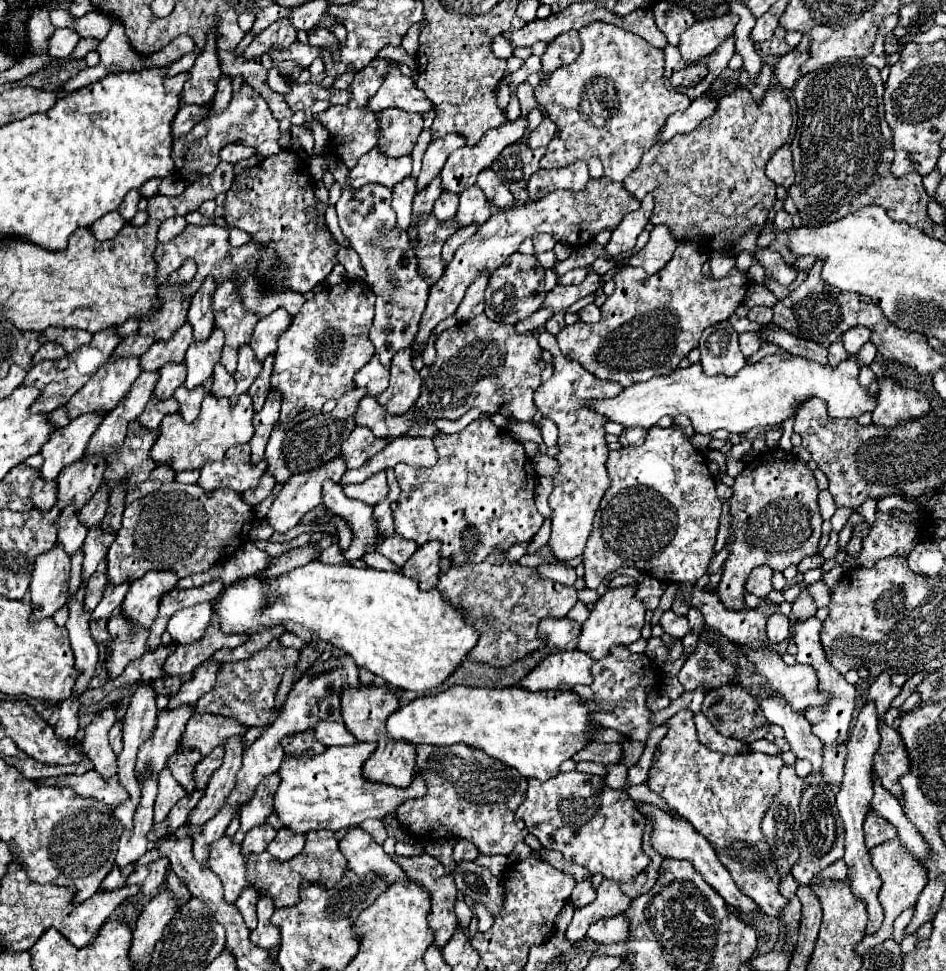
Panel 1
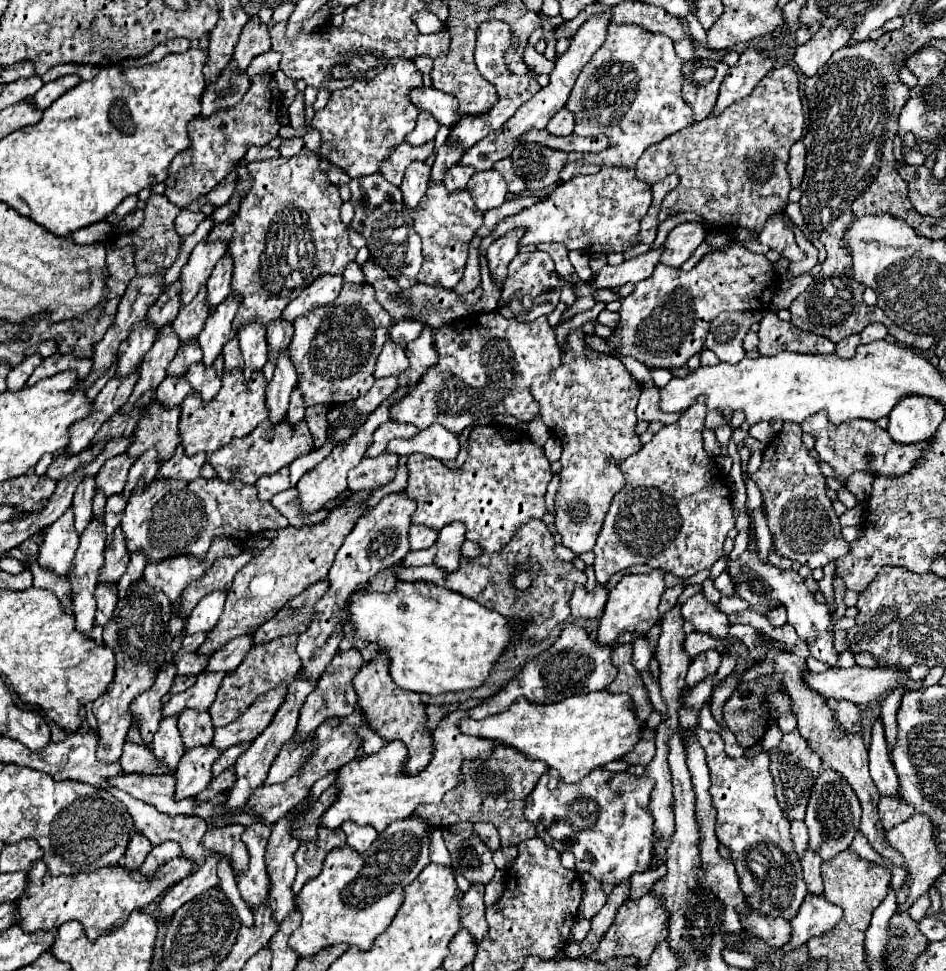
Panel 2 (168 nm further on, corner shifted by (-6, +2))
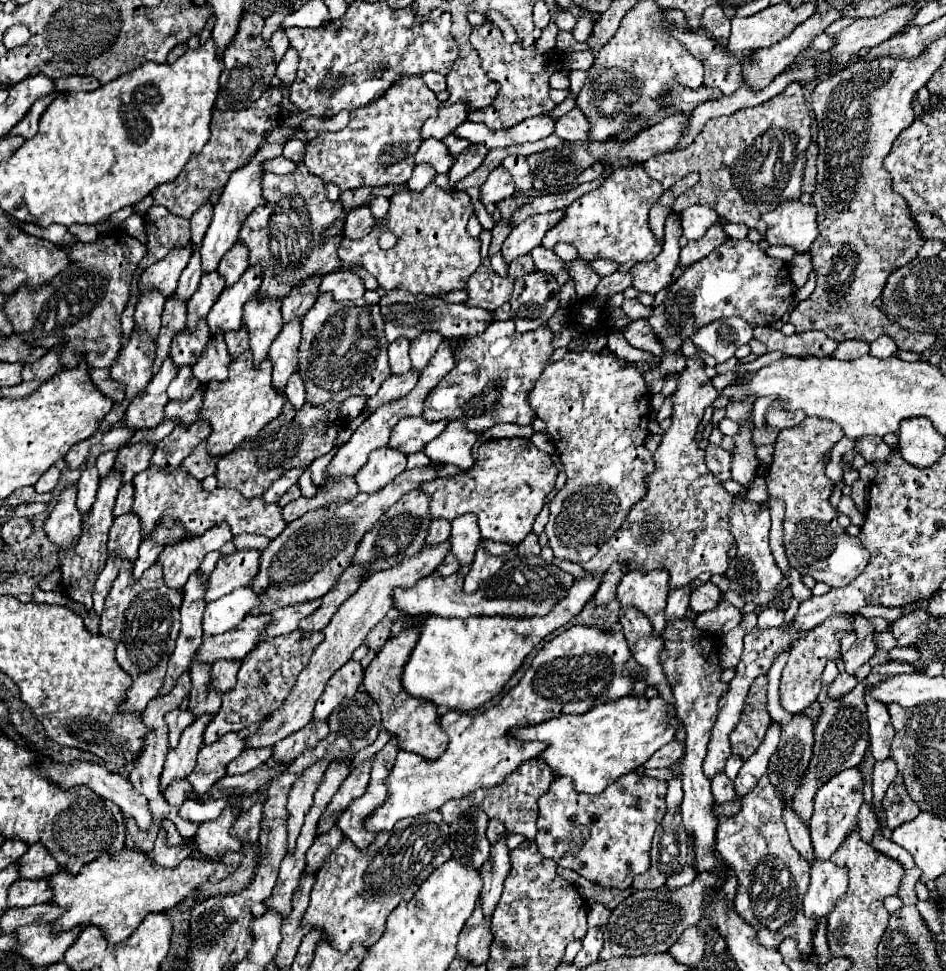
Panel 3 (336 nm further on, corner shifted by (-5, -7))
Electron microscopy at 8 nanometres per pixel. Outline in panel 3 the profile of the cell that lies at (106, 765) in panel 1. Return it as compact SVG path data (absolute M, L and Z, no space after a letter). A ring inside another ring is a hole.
M123 560L117 580L105 600L101 612L99 632L117 642L117 662L127 674L131 674L133 684L127 694L127 700L119 710L125 712L143 712L151 698L157 696L163 686L167 660L175 648L175 638L181 630L179 608L183 602L183 590L173 590L163 580L163 566L159 560L143 572L139 580L133 578L133 562Z

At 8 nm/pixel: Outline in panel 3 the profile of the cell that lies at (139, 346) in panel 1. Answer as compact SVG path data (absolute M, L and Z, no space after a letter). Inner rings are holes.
M199 250L193 252L187 268L183 270L181 278L179 278L179 286L175 290L175 296L177 298L183 298L183 300L189 300L191 294L199 288L199 280L203 276L203 270L201 270L201 254Z

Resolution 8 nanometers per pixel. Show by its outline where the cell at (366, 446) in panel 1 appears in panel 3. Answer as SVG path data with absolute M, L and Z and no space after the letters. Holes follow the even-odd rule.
M423 416L417 418L403 418L399 424L393 428L389 446L395 446L403 450L403 454L411 452L421 452L433 438L437 438L449 420L439 420L439 422L427 422Z

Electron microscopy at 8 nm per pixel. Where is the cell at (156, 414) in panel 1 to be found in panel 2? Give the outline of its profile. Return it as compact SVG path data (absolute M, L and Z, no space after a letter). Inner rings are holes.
M166 377L156 389L156 401L164 409L172 409L178 407L190 393L192 387L188 387L188 381L184 381L184 377Z

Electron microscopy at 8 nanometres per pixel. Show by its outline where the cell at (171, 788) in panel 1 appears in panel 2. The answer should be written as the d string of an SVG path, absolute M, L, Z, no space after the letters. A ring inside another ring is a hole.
M214 745L208 747L196 747L196 749L188 749L176 769L176 791L174 791L174 799L186 799L186 797L194 797L200 791L204 791L208 787L208 783L212 781L212 763L216 761L216 757L220 757L220 749L216 749Z

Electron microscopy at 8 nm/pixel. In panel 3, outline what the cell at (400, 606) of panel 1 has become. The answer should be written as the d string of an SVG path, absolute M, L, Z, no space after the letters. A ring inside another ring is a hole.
M587 572L585 578L579 578L569 596L551 610L547 616L539 618L503 618L503 616L471 616L467 620L461 618L407 618L407 626L419 626L419 642L411 652L409 662L403 670L403 686L411 696L429 700L437 706L445 706L449 710L473 712L501 694L503 686L509 678L521 668L525 656L553 630L567 624L573 616L577 616L583 606L595 596L603 582L603 574Z

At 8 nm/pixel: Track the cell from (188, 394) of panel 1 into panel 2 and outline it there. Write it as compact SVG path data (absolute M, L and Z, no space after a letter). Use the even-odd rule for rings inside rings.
M220 355L218 361L212 365L212 369L204 369L204 365L192 365L192 369L188 369L188 373L184 377L192 385L194 393L198 393L202 397L202 401L208 403L214 399L214 395L220 389L222 371L224 371L224 359Z

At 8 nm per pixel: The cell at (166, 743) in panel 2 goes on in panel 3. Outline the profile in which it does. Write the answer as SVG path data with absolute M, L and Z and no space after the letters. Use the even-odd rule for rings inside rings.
M175 708L167 714L167 728L169 728L169 746L175 748L179 742L181 732L195 720L195 714L189 708Z

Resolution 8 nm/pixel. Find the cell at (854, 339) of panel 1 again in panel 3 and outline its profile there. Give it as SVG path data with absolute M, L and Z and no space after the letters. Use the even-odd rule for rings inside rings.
M879 336L875 342L871 342L871 356L875 358L891 358L895 352L897 346L889 336Z

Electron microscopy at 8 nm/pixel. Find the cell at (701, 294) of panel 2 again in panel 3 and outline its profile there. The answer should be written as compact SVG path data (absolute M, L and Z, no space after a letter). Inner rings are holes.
M729 238L729 242L715 248L709 256L683 270L683 274L671 284L665 304L653 308L647 322L663 342L665 352L677 352L683 338L691 338L699 326L705 326L717 318L741 316L753 328L771 326L773 322L781 320L793 298L795 288L789 274L789 264L769 258L759 244L747 238Z

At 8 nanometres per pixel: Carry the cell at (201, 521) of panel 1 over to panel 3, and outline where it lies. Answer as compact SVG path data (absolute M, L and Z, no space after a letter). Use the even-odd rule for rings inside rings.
M149 466L141 474L133 478L135 484L135 502L133 512L143 520L143 532L153 536L159 544L175 544L187 536L199 536L205 530L217 526L227 520L231 532L237 534L259 534L269 540L277 538L287 526L281 516L281 508L277 504L267 504L263 498L243 498L237 490L213 490L203 492L201 482L191 478L185 468L177 468L173 472L165 472L157 466ZM155 524L159 528L155 530Z

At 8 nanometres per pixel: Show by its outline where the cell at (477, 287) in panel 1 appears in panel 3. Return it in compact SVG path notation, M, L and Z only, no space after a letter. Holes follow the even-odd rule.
M553 210L547 214L531 216L525 222L517 224L513 232L505 238L501 248L505 262L513 262L517 256L529 254L535 246L541 246L541 240L547 234L547 230L551 230L551 226L563 220L563 216L565 216L565 210Z

